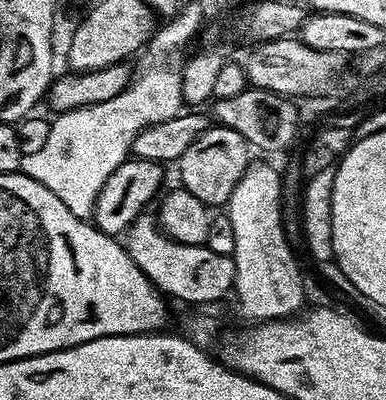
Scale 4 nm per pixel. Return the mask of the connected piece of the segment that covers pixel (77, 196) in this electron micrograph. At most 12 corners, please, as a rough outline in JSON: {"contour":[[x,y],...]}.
{"contour":[[154,64],[108,102],[57,113],[21,171],[93,217],[148,126],[183,111],[182,70]]}

